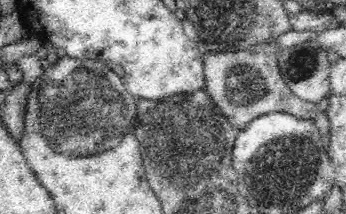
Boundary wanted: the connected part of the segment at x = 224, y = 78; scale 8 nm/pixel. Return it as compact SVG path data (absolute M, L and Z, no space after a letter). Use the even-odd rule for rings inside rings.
M276 38L267 43L259 43L245 51L217 54L208 50L203 53L206 79L204 90L234 128L243 130L252 119L269 113L282 112L308 119L313 123L322 113L315 104L292 95L291 88L280 74L277 47Z

